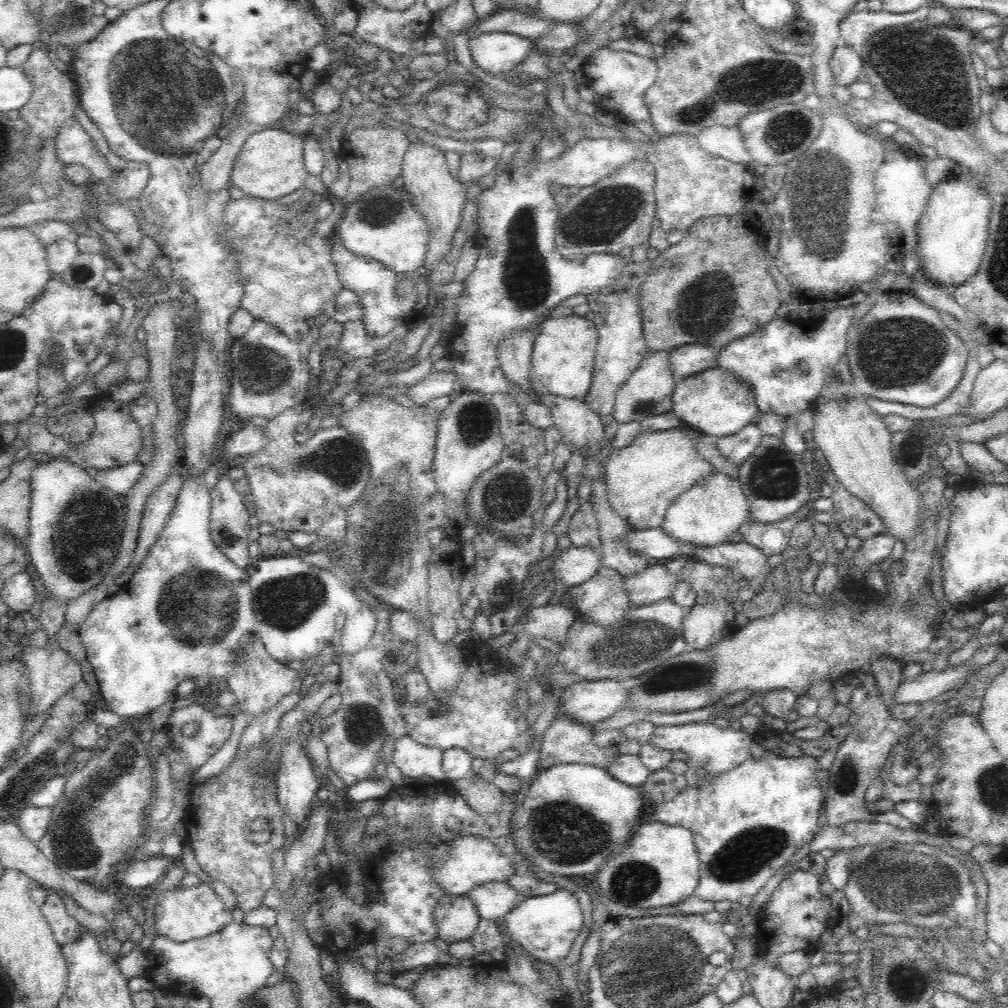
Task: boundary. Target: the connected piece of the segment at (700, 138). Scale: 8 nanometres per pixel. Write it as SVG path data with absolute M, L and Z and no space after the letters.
M712 125L697 130L692 135L696 139L697 144L700 145L700 148L707 150L714 156L725 158L736 164L754 165L737 127Z

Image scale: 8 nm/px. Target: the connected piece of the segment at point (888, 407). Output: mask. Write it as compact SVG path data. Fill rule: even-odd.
M967 364L964 374L955 388L944 401L935 406L922 407L900 404L900 402L885 402L868 398L869 404L883 417L898 415L905 419L932 420L940 422L942 427L968 426L974 422L974 418L968 415L970 412L970 394L973 390L973 382L981 368L977 364Z

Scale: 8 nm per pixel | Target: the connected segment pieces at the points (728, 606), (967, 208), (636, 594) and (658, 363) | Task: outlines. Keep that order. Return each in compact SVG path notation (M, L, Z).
M708 599L708 602L703 605L696 603L687 611L682 622L683 637L686 639L686 643L693 650L707 651L721 638L734 634L740 627L734 620L737 610L735 603L730 603L726 599Z
M975 178L952 179L940 182L930 194L928 207L922 214L917 226L917 256L919 269L928 281L947 286L960 286L980 270L988 238L989 215L992 210L992 200L989 192L981 187L981 182Z
M656 562L638 576L625 578L624 582L631 604L640 606L670 599L679 580L662 562Z
M648 352L640 366L618 390L612 416L619 425L640 421L646 415L665 414L672 409L675 378L665 353Z

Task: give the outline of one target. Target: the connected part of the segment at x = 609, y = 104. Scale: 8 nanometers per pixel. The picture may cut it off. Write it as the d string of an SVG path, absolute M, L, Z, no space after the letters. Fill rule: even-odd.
M601 45L586 57L580 69L584 72L582 82L597 94L597 104L601 112L626 124L652 123L650 111L644 102L644 93L657 77L658 66L655 60L624 50L611 50L608 46Z

